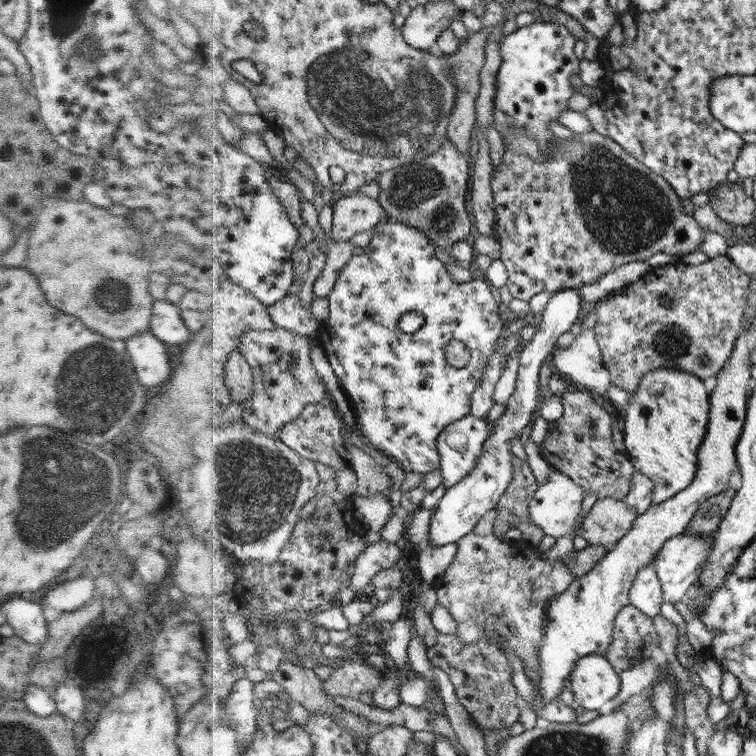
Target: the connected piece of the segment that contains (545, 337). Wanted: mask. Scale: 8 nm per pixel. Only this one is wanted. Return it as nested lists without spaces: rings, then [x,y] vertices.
[[[562,288],[559,292],[552,294],[546,305],[546,310],[542,314],[539,330],[517,351],[519,369],[517,370],[515,391],[505,403],[506,410],[494,421],[494,426],[486,437],[482,454],[477,458],[475,467],[454,486],[448,488],[445,496],[439,502],[431,526],[432,545],[446,546],[446,544],[459,541],[501,500],[513,479],[512,439],[519,436],[522,430],[528,426],[528,422],[530,422],[530,418],[538,406],[538,372],[540,372],[544,362],[549,363],[550,356],[556,349],[558,336],[564,332],[575,330],[575,327],[581,323],[584,318],[584,305],[584,299],[582,299],[579,288]]]

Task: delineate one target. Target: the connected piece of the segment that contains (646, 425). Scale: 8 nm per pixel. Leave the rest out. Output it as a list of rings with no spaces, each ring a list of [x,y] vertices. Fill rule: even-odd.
[[[661,368],[649,372],[626,400],[624,455],[654,482],[654,504],[663,503],[695,480],[696,450],[708,433],[708,392],[694,373]]]

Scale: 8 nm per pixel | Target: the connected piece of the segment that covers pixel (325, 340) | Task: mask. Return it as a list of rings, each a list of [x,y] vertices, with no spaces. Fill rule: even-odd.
[[[386,218],[374,230],[371,244],[365,250],[362,255],[354,255],[353,259],[343,268],[332,296],[328,297],[331,304],[331,315],[322,326],[318,334],[318,341],[325,347],[332,366],[334,366],[337,375],[341,378],[342,386],[351,398],[353,405],[357,408],[360,424],[363,426],[364,434],[367,436],[366,440],[370,440],[370,446],[392,460],[396,458],[396,464],[406,470],[406,472],[414,470],[426,475],[441,468],[443,459],[440,453],[439,436],[443,434],[446,427],[450,427],[452,423],[460,420],[460,418],[470,412],[470,396],[472,396],[472,392],[478,386],[482,376],[478,372],[485,371],[485,368],[489,366],[489,360],[493,352],[497,350],[497,342],[499,342],[500,334],[502,334],[502,318],[500,318],[500,312],[498,312],[498,302],[492,298],[493,290],[490,290],[490,286],[486,282],[482,282],[482,275],[478,274],[471,281],[464,283],[454,280],[450,270],[438,258],[436,244],[432,243],[428,234],[418,228],[406,225],[406,222],[390,221],[390,219]],[[409,312],[420,313],[425,317],[425,323],[418,331],[413,333],[406,333],[400,328],[402,316]],[[452,340],[464,342],[468,350],[470,350],[470,361],[463,368],[450,366],[448,360],[446,360],[446,348],[450,346]]]

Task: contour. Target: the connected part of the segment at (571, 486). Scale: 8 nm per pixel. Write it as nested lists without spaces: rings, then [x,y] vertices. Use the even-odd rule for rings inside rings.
[[[553,470],[547,476],[544,483],[538,485],[534,496],[529,502],[527,512],[532,523],[536,523],[548,536],[554,536],[560,541],[563,536],[574,537],[576,534],[575,526],[577,525],[578,515],[582,512],[582,503],[586,492],[583,485],[576,484],[568,474],[561,471]]]

